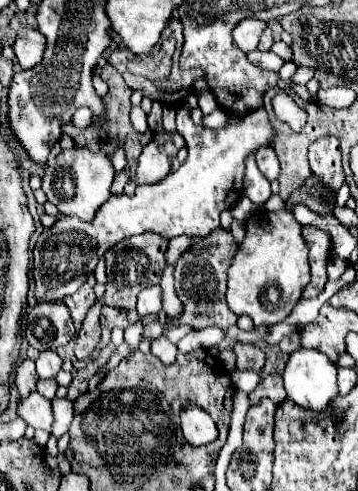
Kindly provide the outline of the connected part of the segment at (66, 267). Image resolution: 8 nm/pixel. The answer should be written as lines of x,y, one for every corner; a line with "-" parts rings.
185,105
177,109
177,131
183,135
187,143
187,159
181,163
177,171
171,171
163,181
153,183
153,185
139,185
137,193
133,197
127,195
111,195
107,203
103,203
93,217
93,221
81,221
79,217
59,217
53,227
45,229
33,249
33,279
35,279
35,297
39,301
63,301
67,295
73,295
85,281
87,277
95,271
99,259
105,255
107,249
123,241
125,237
139,235
143,231
157,233
165,239
173,239
179,235
187,237
205,237
213,229
219,227
219,215
225,209
231,209
239,195
243,193
243,175
245,175
245,159
253,155
259,147
269,145
277,139
277,131
273,129
269,115
265,109
257,109
253,113
247,113
241,117
235,125
229,123
221,129
207,129
203,125
195,125
191,119
191,113

